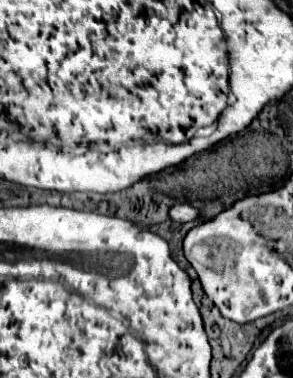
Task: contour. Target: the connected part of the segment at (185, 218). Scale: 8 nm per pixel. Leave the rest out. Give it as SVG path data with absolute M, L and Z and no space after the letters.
M176 204L170 208L170 218L174 222L192 222L200 216L200 210L192 208L190 204Z

